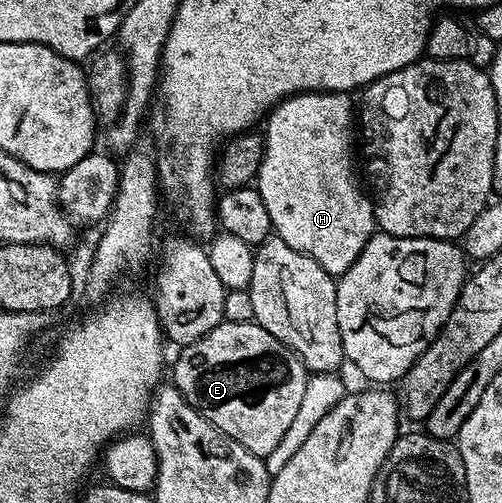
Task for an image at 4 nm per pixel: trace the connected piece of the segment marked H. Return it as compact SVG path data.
M323 92L291 96L286 101L278 103L270 111L264 122L264 127L266 126L266 147L262 150L262 163L258 166L258 183L256 183L257 192L264 200L264 208L268 208L273 233L282 238L284 244L296 248L296 252L316 260L316 264L320 264L320 268L324 268L324 272L335 276L342 275L354 263L354 257L361 252L364 244L368 244L368 240L376 232L374 203L367 195L366 198L362 195L362 190L358 187L358 178L354 175L354 158L350 155L350 145L353 142L355 145L356 142L356 110L353 105L350 107L350 98L349 93L327 94Z

